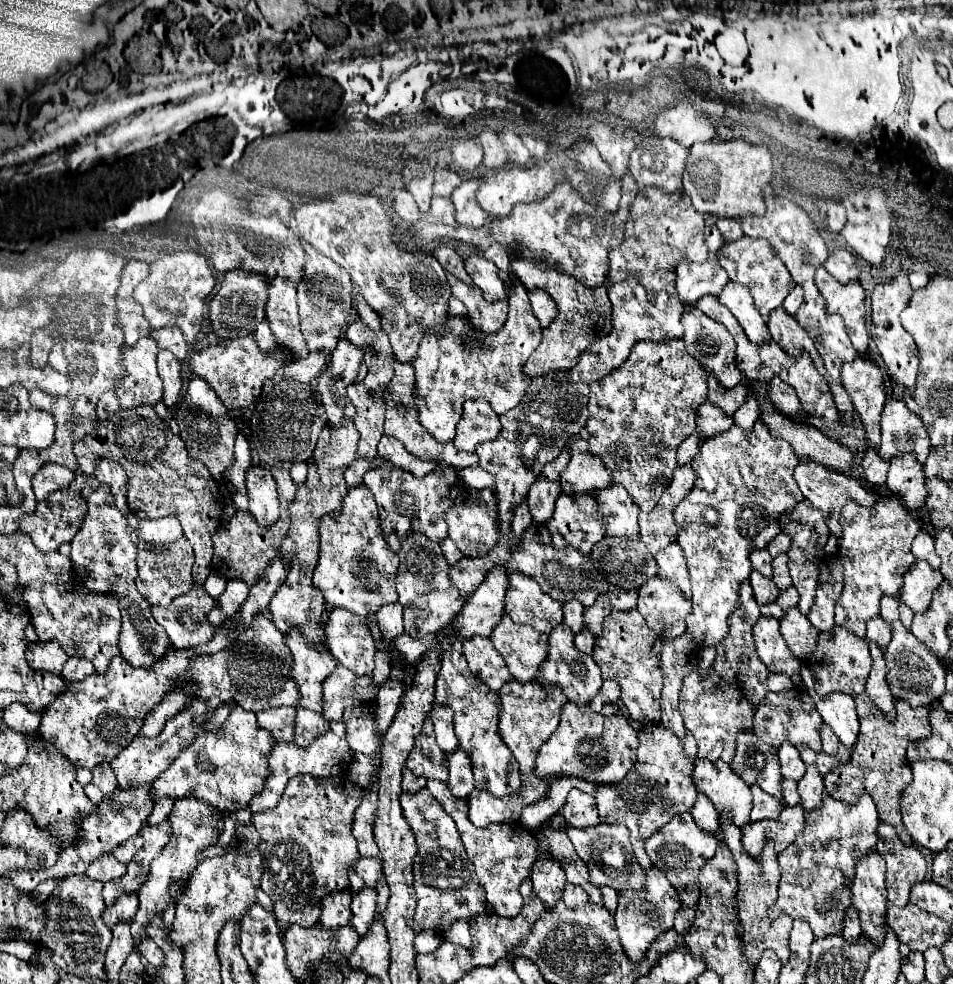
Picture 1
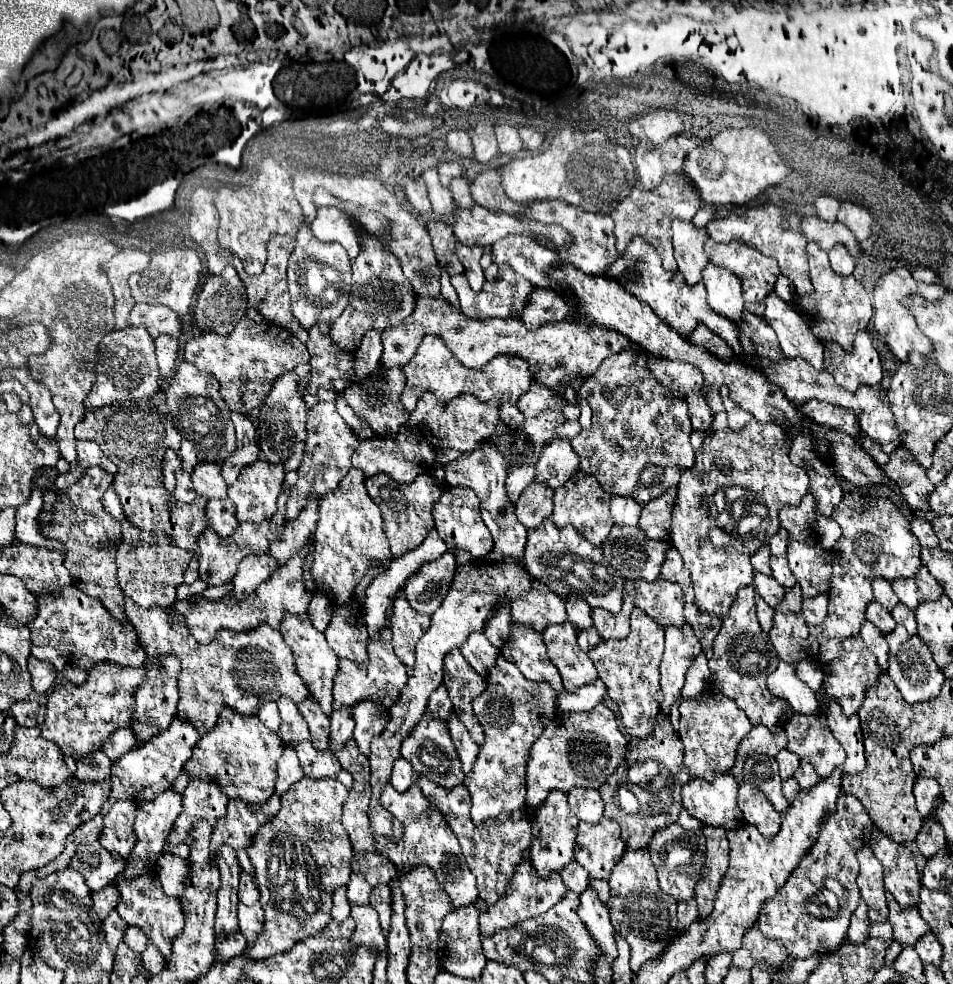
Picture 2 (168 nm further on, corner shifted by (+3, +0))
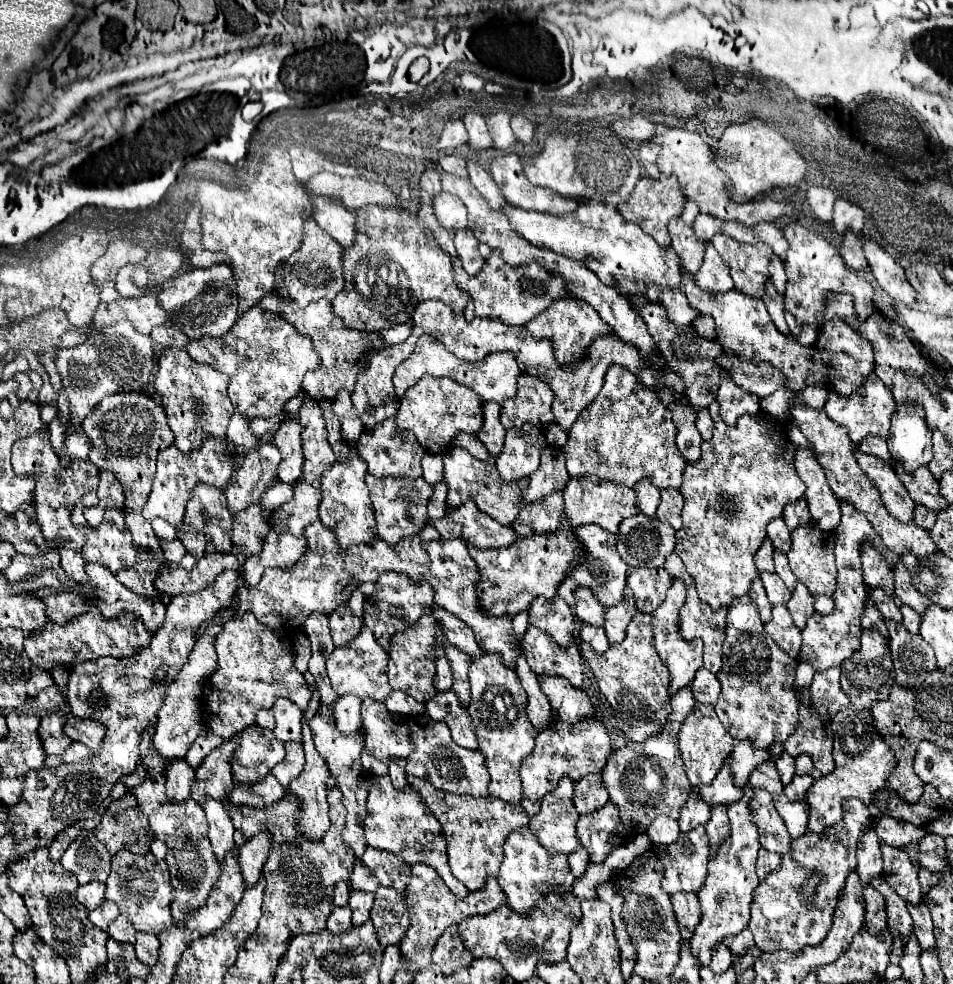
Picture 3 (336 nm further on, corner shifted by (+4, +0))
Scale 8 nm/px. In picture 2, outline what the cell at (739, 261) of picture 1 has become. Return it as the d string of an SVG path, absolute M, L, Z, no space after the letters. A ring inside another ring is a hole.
M707 240L705 242L705 252L709 254L709 260L717 266L723 266L727 270L731 270L739 280L741 280L741 286L743 286L743 300L745 300L745 308L753 314L763 314L765 310L765 294L769 294L775 286L775 280L777 280L777 274L779 274L779 266L773 258L761 254L757 248L749 248L745 246L743 242L729 242L729 244L719 244L715 240Z

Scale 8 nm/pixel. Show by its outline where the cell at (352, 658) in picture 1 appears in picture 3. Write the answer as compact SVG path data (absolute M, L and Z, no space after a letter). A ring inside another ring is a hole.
M348 604L338 606L330 614L330 630L334 638L334 646L348 646L356 634L360 634L360 628L364 626L362 618L358 618Z

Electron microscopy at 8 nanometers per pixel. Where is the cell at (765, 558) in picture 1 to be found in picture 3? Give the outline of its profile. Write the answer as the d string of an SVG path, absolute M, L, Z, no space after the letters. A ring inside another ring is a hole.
M766 538L766 540L762 542L762 546L760 546L760 550L758 550L758 552L756 552L756 556L754 556L756 568L758 568L760 572L774 572L772 552L774 552L774 548L772 548L772 542Z

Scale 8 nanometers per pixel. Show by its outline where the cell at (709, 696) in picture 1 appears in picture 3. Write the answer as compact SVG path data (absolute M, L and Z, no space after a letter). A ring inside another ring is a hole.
M696 704L692 708L692 712L688 714L688 718L684 720L680 728L678 740L680 740L680 752L682 752L682 760L686 766L686 774L692 786L710 784L714 776L718 774L718 770L722 768L726 756L734 748L734 738L728 734L728 730L724 730L722 722L716 718L714 706L704 706L704 704Z

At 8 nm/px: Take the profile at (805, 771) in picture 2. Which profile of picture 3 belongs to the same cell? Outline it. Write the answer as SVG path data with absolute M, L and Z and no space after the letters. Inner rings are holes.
M800 754L796 758L796 774L814 774L814 764L808 754Z

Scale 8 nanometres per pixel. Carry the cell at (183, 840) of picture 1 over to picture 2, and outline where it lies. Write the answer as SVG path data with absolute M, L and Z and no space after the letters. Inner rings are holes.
M193 778L189 780L185 792L183 792L183 812L177 818L171 836L167 838L167 844L181 844L185 842L185 834L189 832L189 826L197 818L207 820L211 826L225 816L229 798L221 794L221 786L213 778Z

